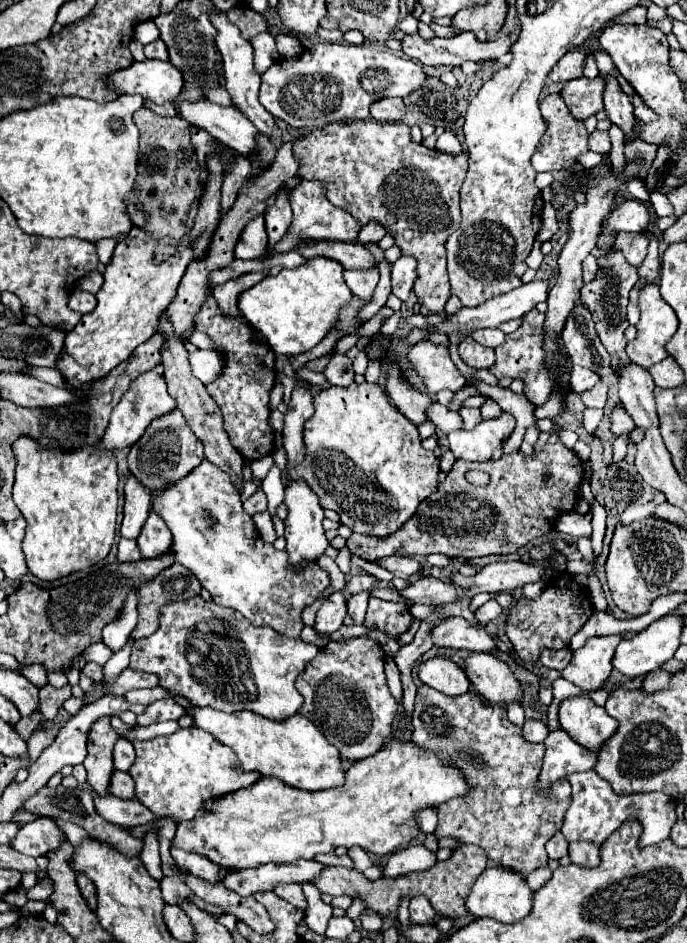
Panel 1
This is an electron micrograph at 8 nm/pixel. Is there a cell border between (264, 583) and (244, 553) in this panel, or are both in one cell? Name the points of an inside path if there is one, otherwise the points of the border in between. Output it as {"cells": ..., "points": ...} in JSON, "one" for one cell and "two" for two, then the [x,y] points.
{"cells":"one","points":[[251,570]]}

